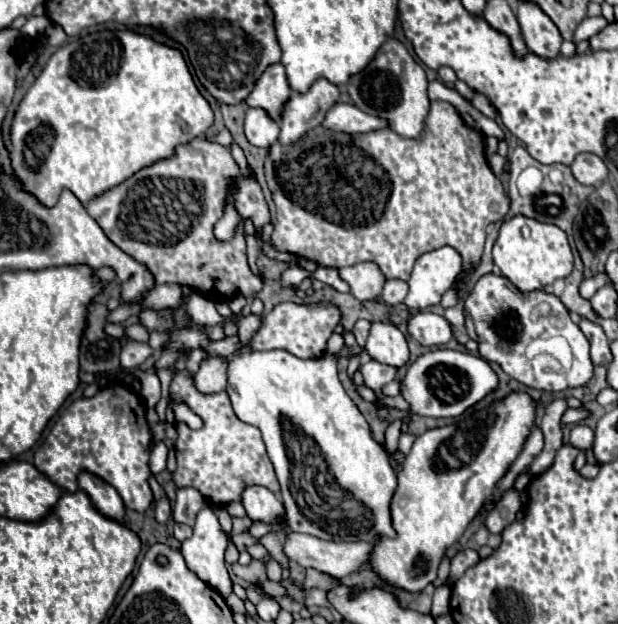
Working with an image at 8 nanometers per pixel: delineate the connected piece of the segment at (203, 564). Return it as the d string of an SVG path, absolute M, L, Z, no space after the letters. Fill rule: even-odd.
M206 506L206 508L202 508L198 512L196 524L194 524L194 534L188 540L184 540L182 548L180 548L180 552L182 552L182 556L184 556L186 564L188 564L188 568L194 570L200 580L204 580L208 586L212 586L214 590L218 590L224 598L228 594L232 594L232 582L230 582L230 576L226 572L226 562L224 562L224 550L226 550L228 542L230 542L230 538L222 530L216 514L210 510L210 506Z

